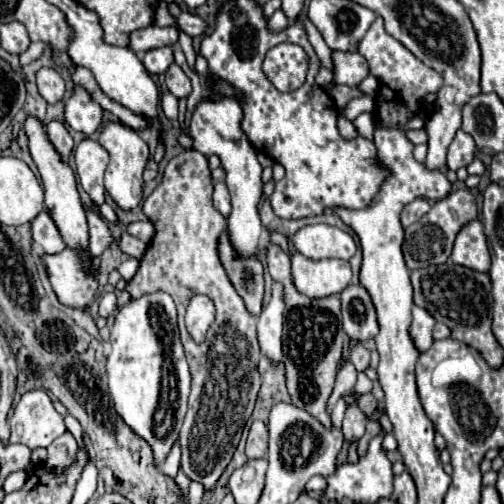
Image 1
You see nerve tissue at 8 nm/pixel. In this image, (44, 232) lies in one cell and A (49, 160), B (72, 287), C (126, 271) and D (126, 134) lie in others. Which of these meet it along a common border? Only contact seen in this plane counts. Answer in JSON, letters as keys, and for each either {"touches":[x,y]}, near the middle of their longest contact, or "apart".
{"A":{"touches":[56,227]},"B":{"touches":[54,253]},"C":"apart","D":"apart"}

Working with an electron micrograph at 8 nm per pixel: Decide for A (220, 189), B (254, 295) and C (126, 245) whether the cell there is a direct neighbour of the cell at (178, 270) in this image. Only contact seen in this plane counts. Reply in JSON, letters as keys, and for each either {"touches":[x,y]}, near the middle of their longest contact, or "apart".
{"A":{"touches":[213,203]},"B":{"touches":[230,280]},"C":{"touches":[144,252]}}

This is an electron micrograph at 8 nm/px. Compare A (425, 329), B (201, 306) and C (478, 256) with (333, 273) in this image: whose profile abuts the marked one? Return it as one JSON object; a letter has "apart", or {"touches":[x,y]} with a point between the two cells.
{"A":"apart","B":"apart","C":"apart"}

